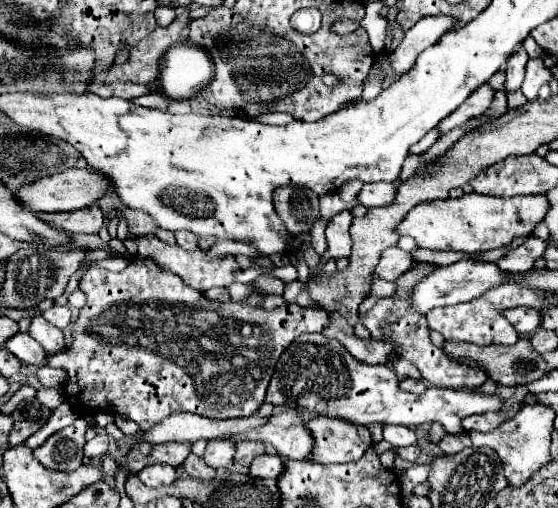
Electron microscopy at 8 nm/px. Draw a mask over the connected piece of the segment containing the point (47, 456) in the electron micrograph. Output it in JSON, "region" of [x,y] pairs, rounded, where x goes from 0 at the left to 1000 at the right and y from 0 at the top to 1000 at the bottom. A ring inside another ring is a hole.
{"region":[[[140,823],[125,839],[93,854],[68,886],[61,886],[61,898],[82,921],[115,925],[115,929],[136,925],[147,913],[154,846],[158,846],[158,835],[147,823]]]}

